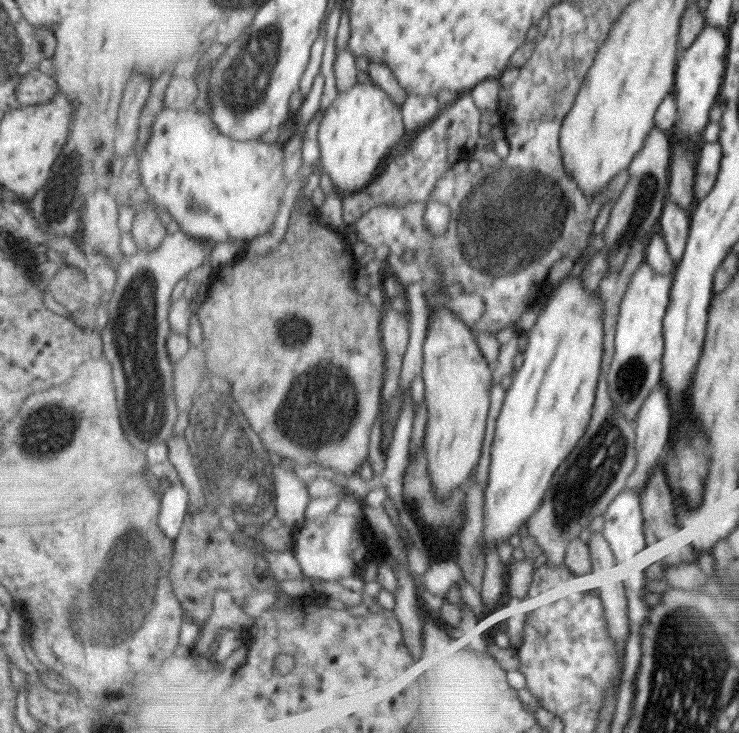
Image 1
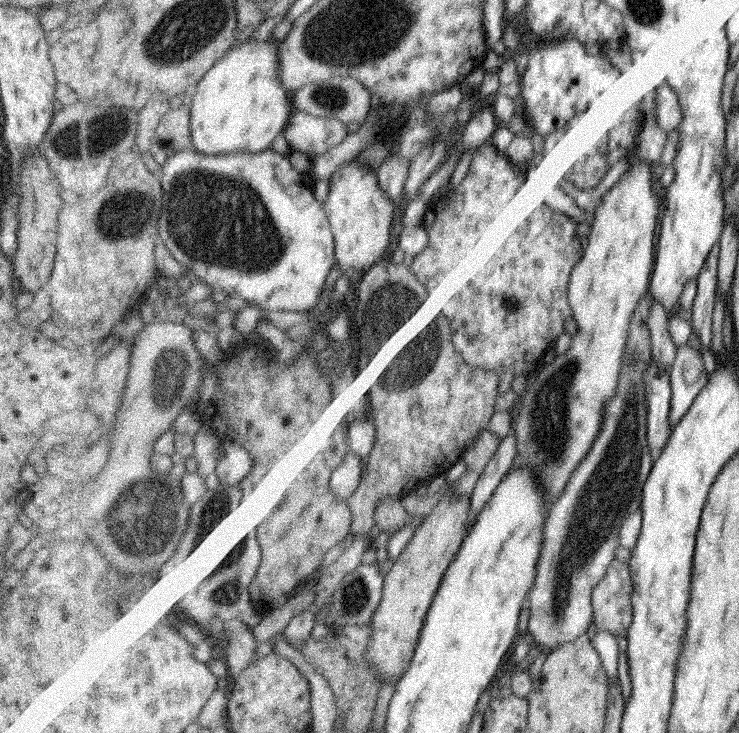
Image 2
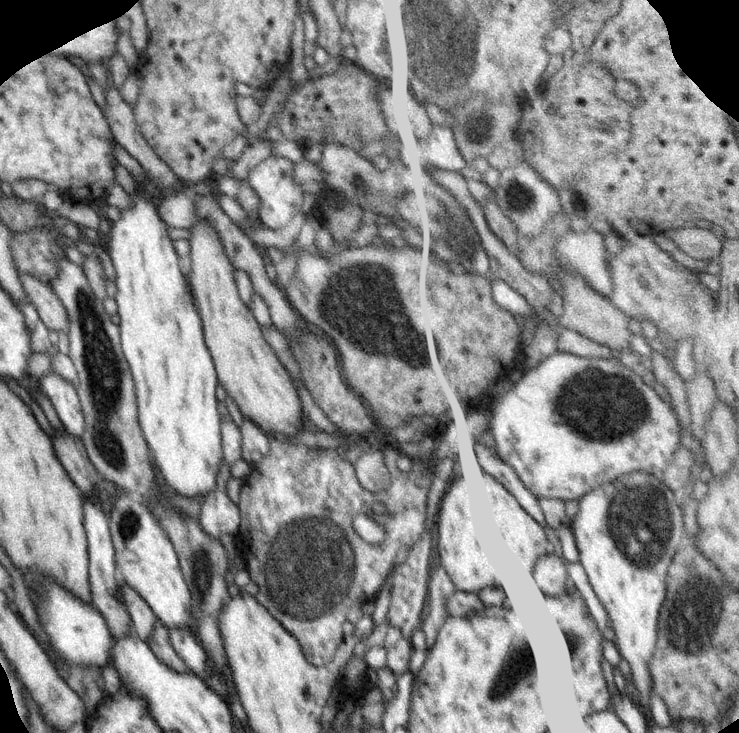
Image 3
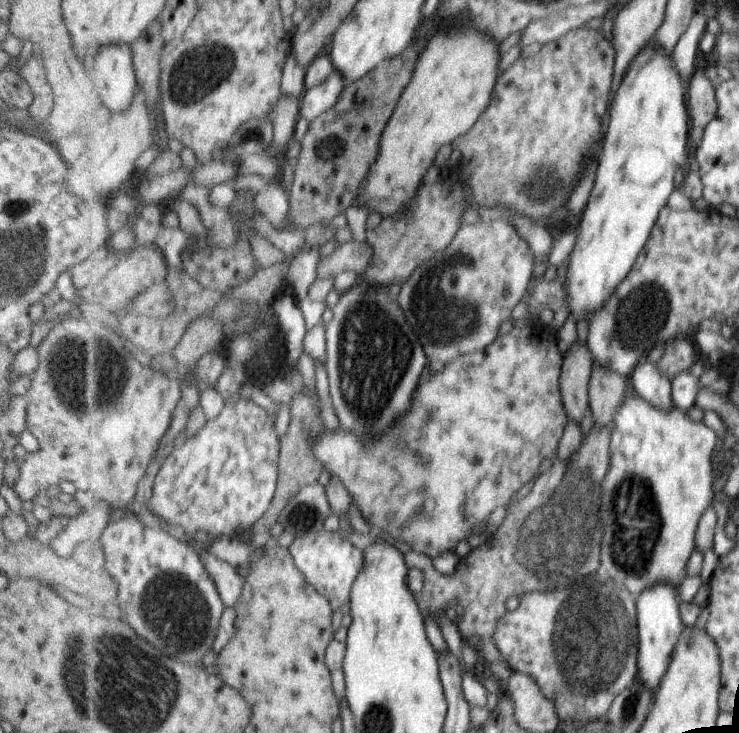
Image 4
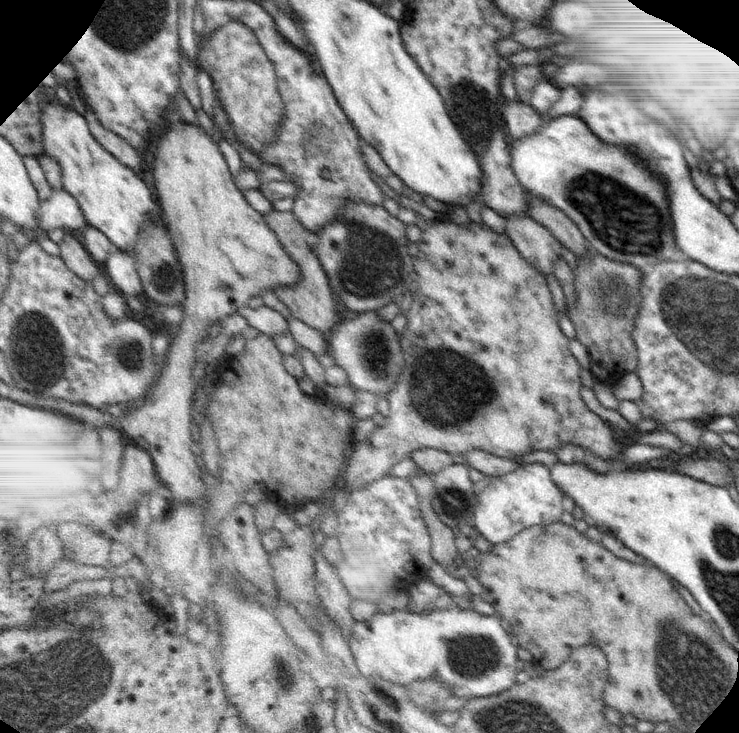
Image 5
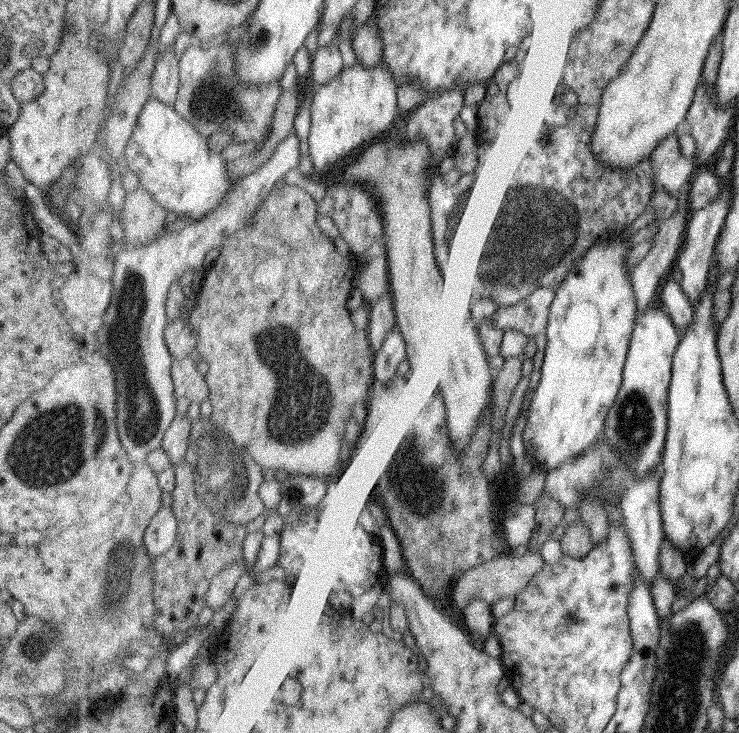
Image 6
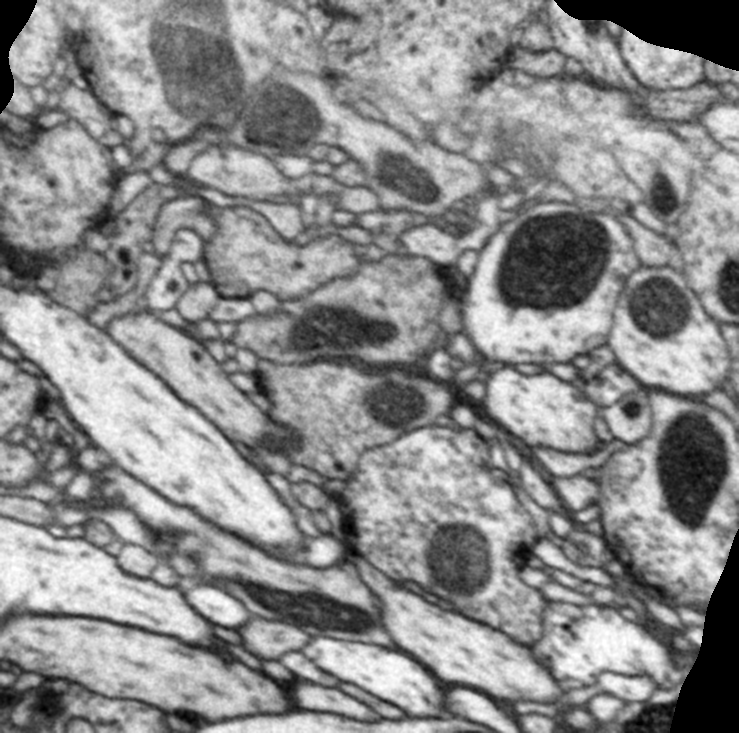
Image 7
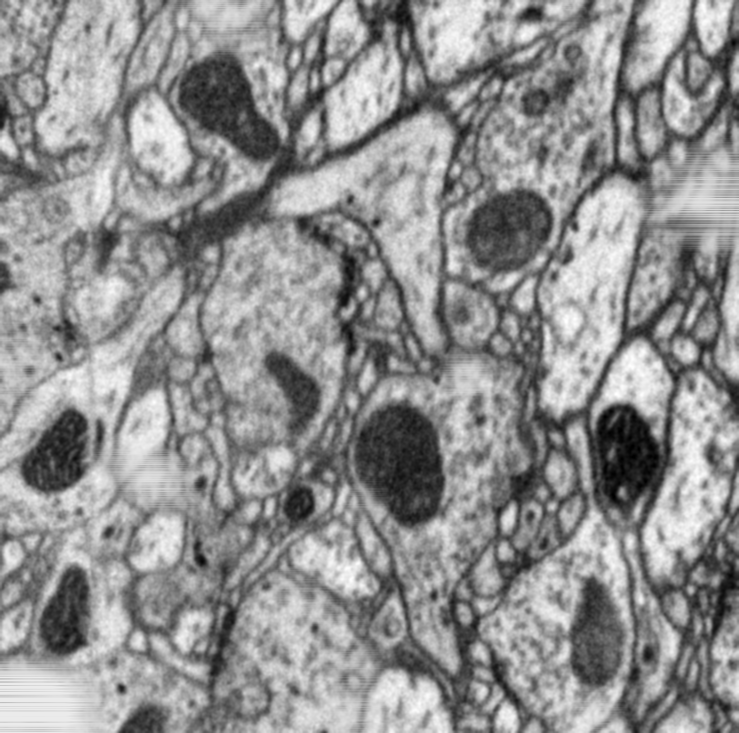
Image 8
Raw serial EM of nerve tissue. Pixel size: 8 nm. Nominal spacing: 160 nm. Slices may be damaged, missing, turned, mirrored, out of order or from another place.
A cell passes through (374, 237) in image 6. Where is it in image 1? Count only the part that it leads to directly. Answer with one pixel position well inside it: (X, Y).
(451, 138)

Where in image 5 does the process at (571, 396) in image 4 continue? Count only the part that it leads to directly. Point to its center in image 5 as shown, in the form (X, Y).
(536, 241)

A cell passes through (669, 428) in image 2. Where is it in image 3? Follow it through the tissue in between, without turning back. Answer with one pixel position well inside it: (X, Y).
(59, 391)

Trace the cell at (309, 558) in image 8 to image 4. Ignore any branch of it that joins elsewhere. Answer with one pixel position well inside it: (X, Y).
(327, 559)

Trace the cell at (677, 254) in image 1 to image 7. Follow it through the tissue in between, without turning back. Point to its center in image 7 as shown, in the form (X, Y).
(303, 669)

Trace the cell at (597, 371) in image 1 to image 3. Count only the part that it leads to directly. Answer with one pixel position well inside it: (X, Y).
(161, 338)

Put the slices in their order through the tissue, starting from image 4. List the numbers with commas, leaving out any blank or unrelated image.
4, 5, 8, 6, 1, 3, 7, 2

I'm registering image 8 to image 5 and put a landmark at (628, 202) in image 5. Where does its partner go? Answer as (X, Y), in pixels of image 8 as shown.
(648, 495)

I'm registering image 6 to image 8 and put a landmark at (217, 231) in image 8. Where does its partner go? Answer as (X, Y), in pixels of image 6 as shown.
(210, 228)

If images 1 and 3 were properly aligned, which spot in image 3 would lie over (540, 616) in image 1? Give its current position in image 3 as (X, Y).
(81, 258)

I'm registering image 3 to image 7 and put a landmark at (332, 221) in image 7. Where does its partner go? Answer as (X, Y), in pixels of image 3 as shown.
(437, 231)

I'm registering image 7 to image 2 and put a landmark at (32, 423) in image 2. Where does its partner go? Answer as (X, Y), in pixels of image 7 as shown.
(394, 34)

